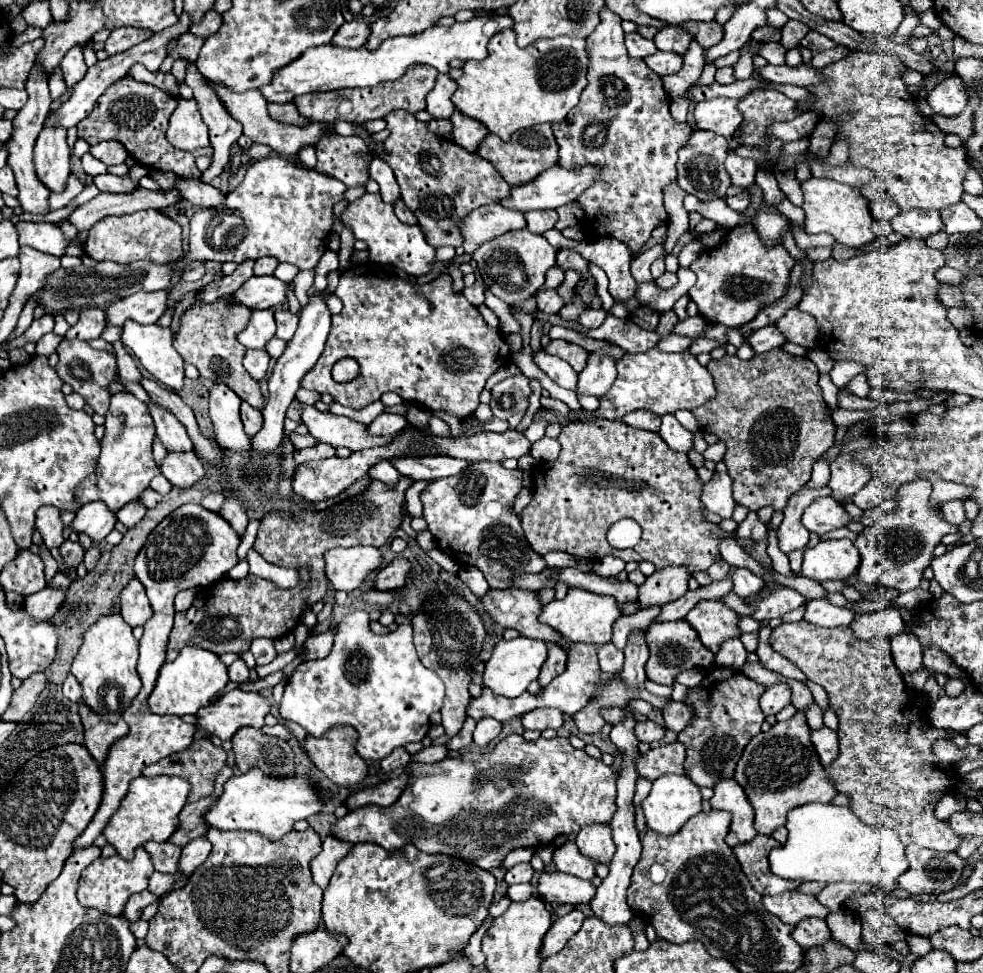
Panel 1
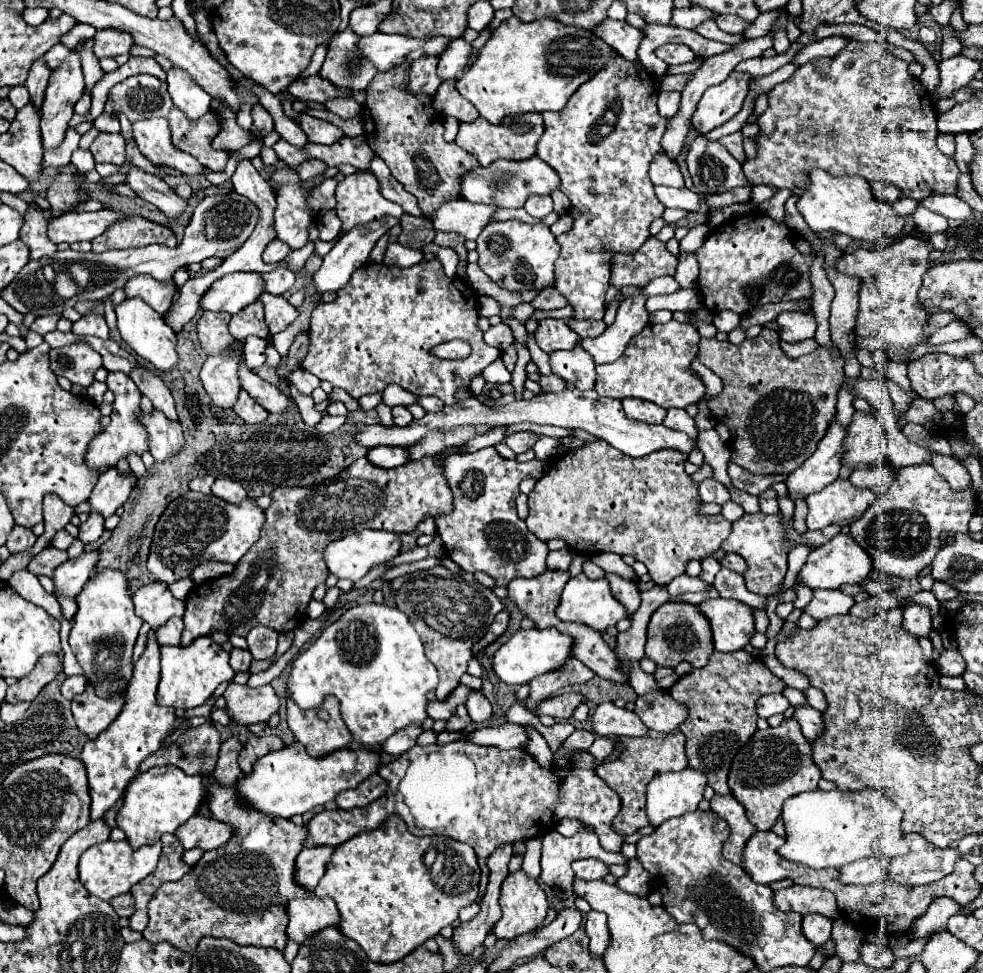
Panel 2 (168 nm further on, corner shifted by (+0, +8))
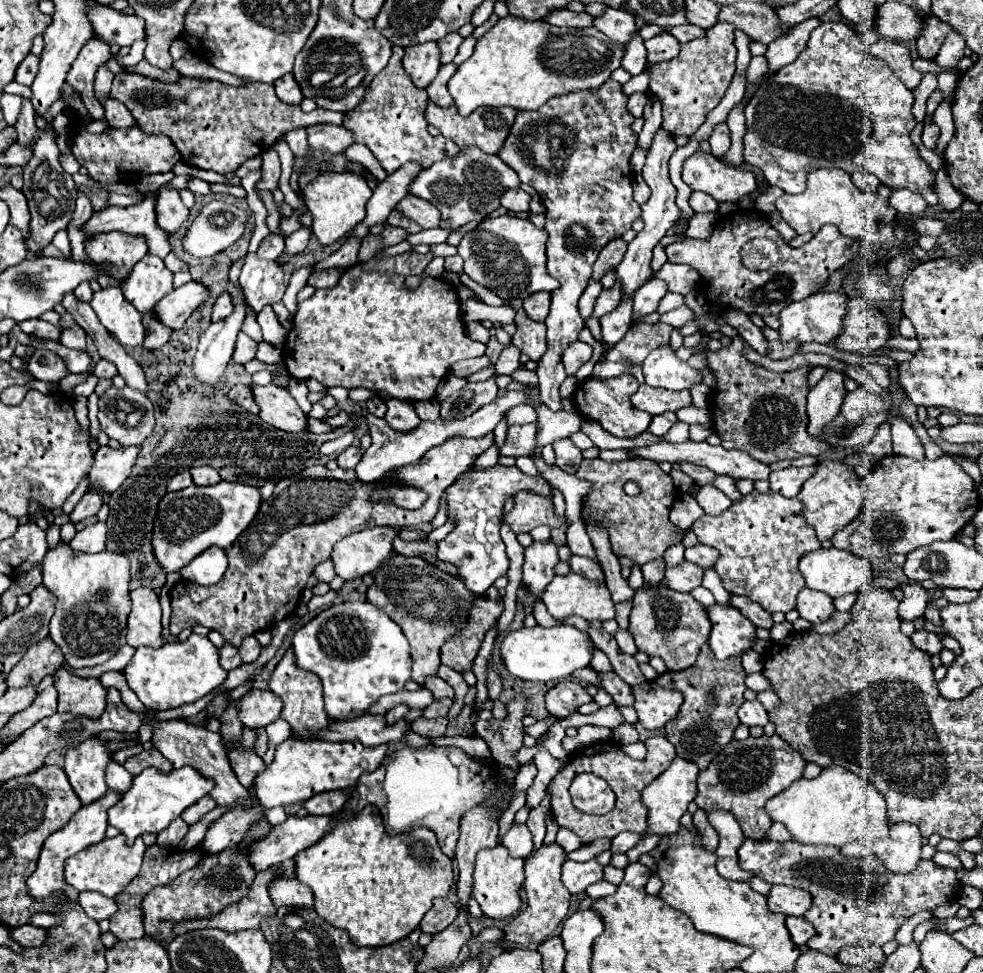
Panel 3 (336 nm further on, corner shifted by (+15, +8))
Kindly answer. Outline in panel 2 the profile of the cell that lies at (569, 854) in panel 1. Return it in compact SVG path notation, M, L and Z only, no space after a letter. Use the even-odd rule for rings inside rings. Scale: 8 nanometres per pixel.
M577 859L573 861L575 877L591 881L591 879L603 879L607 875L607 865L595 859Z

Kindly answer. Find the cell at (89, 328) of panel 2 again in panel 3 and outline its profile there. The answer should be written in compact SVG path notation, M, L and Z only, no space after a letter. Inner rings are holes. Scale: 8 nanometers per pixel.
M72 325L70 329L64 329L64 331L62 331L60 343L66 345L66 347L70 347L70 349L86 351L86 333L84 333L84 329L80 329L78 325Z

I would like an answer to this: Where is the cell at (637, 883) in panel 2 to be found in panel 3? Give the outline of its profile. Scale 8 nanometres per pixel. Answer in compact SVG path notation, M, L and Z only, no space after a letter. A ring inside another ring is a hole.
M644 835L626 855L628 855L630 861L634 863L634 861L638 861L638 857L640 857L642 853L650 853L650 851L660 843L660 839L662 839L660 835Z

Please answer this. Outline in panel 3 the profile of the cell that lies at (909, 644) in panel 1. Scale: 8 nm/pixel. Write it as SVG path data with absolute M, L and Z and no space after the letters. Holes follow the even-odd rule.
M916 581L902 583L900 589L904 591L904 601L898 607L900 619L902 621L914 621L920 615L924 615L924 609L926 609L926 603L928 603L926 589L920 583L916 583Z

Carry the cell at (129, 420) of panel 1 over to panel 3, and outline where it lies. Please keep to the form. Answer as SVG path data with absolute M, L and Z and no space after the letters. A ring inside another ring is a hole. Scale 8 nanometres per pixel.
M100 359L94 367L94 375L96 377L114 377L118 371L116 371L116 365L112 361L106 361L106 359Z

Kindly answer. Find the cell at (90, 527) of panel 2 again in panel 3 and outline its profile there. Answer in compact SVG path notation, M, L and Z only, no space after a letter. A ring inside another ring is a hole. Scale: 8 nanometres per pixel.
M88 491L88 493L80 499L80 503L76 505L76 509L72 511L70 521L80 523L80 521L96 515L96 513L100 511L100 507L102 507L102 495L96 493L96 491Z

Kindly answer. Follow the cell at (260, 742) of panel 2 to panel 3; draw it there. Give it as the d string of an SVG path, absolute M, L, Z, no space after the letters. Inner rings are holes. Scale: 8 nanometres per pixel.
M230 751L228 757L230 757L232 769L234 769L238 781L240 781L244 787L252 787L252 781L266 769L264 761L256 755L256 751L252 751L252 753Z

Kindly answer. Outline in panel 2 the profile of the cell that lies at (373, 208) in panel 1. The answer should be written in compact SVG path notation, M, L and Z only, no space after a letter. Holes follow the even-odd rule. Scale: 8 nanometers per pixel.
M353 173L337 185L337 215L343 221L343 229L351 231L357 225L381 221L383 217L401 217L403 209L397 203L387 201L379 193L379 183L373 173Z

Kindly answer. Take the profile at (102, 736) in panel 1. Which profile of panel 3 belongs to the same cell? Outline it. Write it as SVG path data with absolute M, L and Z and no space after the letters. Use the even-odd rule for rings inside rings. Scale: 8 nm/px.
M66 667L54 673L54 687L58 691L58 711L100 717L106 707L106 689L96 677L78 677Z

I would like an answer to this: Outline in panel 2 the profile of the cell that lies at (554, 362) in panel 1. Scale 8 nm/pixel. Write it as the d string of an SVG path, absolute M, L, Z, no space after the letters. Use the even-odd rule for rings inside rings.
M581 347L571 351L553 351L549 353L551 371L561 379L573 383L577 389L593 389L595 385L595 363L591 361L589 353Z

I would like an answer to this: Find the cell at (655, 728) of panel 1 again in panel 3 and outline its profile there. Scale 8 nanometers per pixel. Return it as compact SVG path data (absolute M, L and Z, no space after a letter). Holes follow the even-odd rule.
M644 681L632 687L634 693L634 709L640 717L644 729L660 729L664 727L676 713L684 701L680 691L664 689L656 681Z

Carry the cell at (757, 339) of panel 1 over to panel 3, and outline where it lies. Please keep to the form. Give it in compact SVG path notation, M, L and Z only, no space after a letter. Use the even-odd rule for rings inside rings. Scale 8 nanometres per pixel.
M838 289L838 291L822 291L816 293L812 297L806 297L802 301L796 301L788 307L784 307L780 311L780 335L784 337L784 341L790 339L800 339L800 341L816 341L816 343L834 343L836 337L842 333L844 329L844 315L846 315L846 303L848 303L848 295Z

